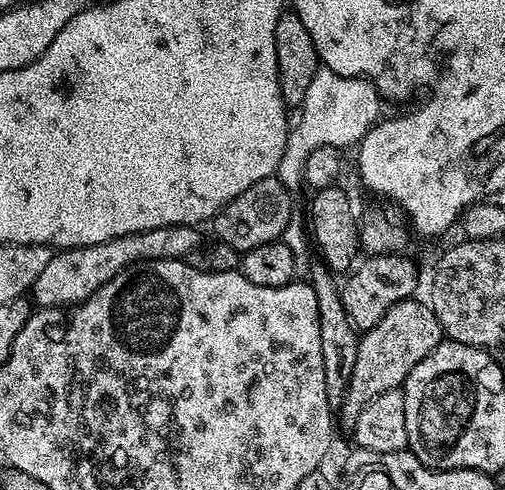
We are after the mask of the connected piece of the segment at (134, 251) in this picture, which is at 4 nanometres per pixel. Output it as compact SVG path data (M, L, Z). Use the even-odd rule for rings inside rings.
M192 225L156 227L152 231L120 235L104 243L55 252L48 259L44 271L36 275L32 286L33 304L44 309L66 309L79 305L81 301L87 301L93 293L100 291L100 287L108 283L108 279L137 261L177 261L186 258L203 244L204 238L198 232Z

